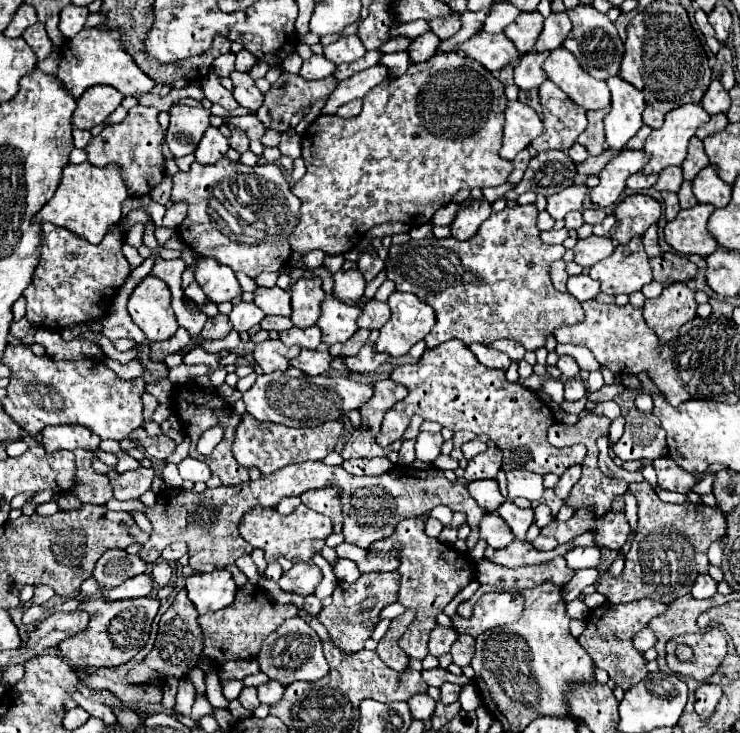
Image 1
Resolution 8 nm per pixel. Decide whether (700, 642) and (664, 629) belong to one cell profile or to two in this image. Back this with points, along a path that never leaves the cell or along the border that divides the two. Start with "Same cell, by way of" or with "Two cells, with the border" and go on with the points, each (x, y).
Two cells, with the border (673, 673), (670, 670), (666, 660), (667, 652), (665, 651), (665, 645), (673, 637), (696, 634), (701, 632)

